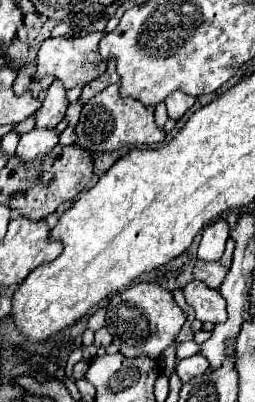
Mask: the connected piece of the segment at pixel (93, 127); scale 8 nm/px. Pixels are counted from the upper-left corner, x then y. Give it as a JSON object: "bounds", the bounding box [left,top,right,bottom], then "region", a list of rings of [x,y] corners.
{"bounds":[77,84,165,154],"region":[[[111,84],[105,90],[97,92],[81,110],[79,126],[77,130],[77,144],[93,154],[99,152],[111,152],[123,146],[145,146],[145,144],[157,144],[163,142],[165,132],[155,124],[151,106],[143,106],[135,98],[127,98],[127,102],[119,96],[119,84]]]}

